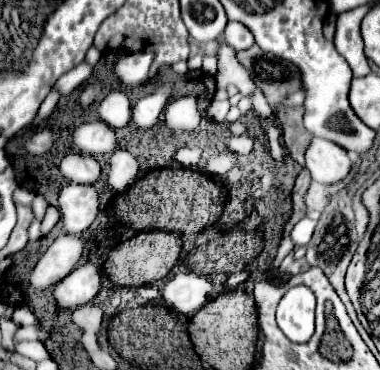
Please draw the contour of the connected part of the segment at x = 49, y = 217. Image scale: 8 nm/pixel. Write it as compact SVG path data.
M50 207L50 209L46 211L44 221L42 221L42 235L48 235L48 233L52 231L52 227L54 227L58 221L60 221L59 209L56 207Z

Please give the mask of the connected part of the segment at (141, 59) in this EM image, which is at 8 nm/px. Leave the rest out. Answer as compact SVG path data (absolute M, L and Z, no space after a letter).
M142 53L142 55L124 55L120 57L116 63L114 63L114 73L116 77L132 87L132 85L140 85L146 75L148 75L148 69L150 69L150 63L152 63L152 55L150 53Z

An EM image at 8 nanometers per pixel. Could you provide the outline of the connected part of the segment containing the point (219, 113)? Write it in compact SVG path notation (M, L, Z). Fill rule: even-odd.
M212 100L207 109L207 117L215 122L223 122L229 108L228 100Z

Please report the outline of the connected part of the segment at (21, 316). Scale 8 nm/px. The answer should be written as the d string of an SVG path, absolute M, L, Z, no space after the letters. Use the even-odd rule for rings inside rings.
M26 305L16 307L14 313L12 313L12 319L14 319L16 323L20 323L20 325L32 325L32 323L38 321L36 315L34 315L34 309L30 309L30 307L26 307Z

